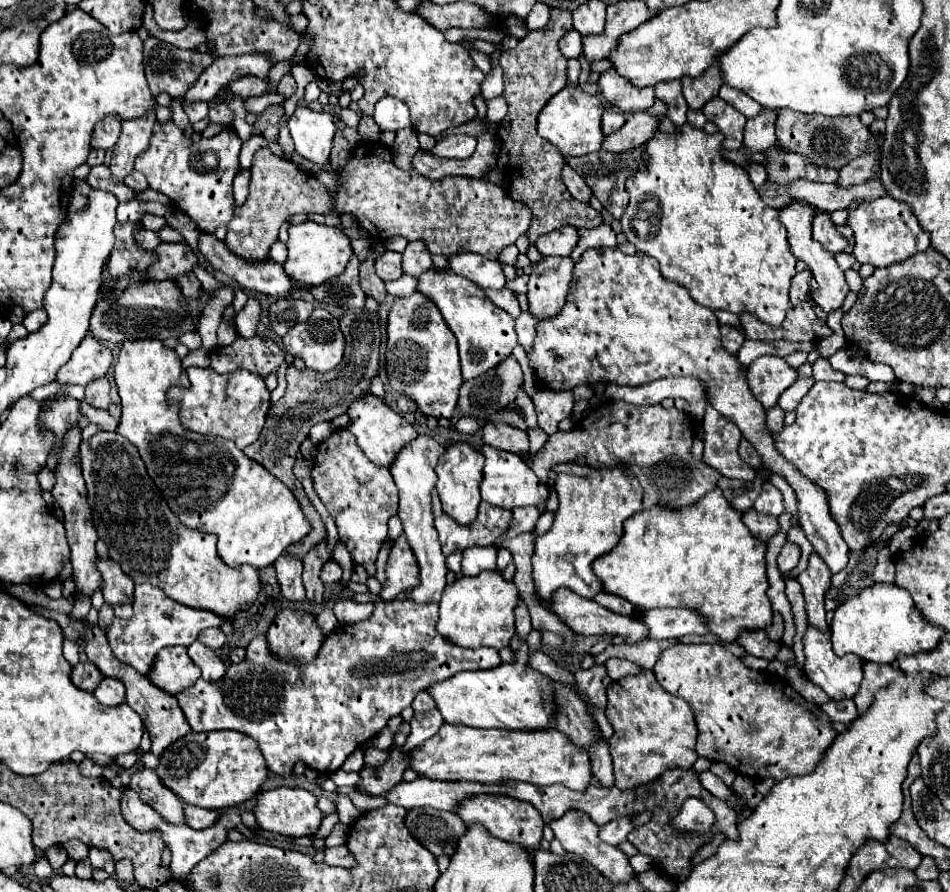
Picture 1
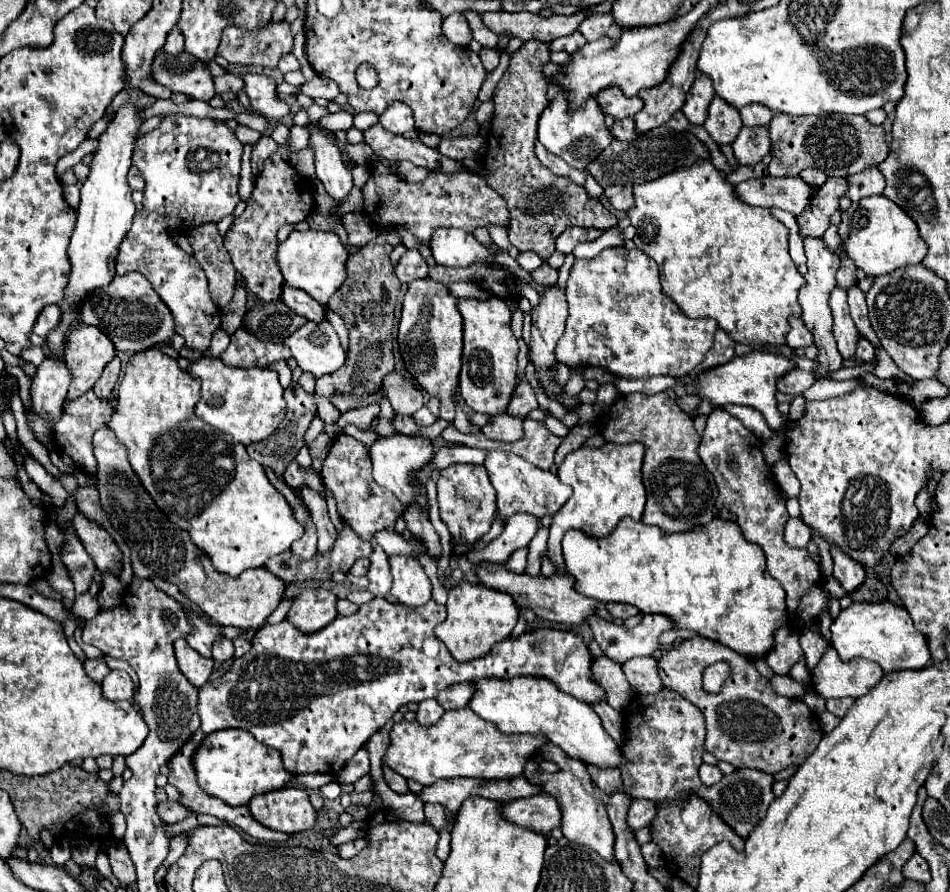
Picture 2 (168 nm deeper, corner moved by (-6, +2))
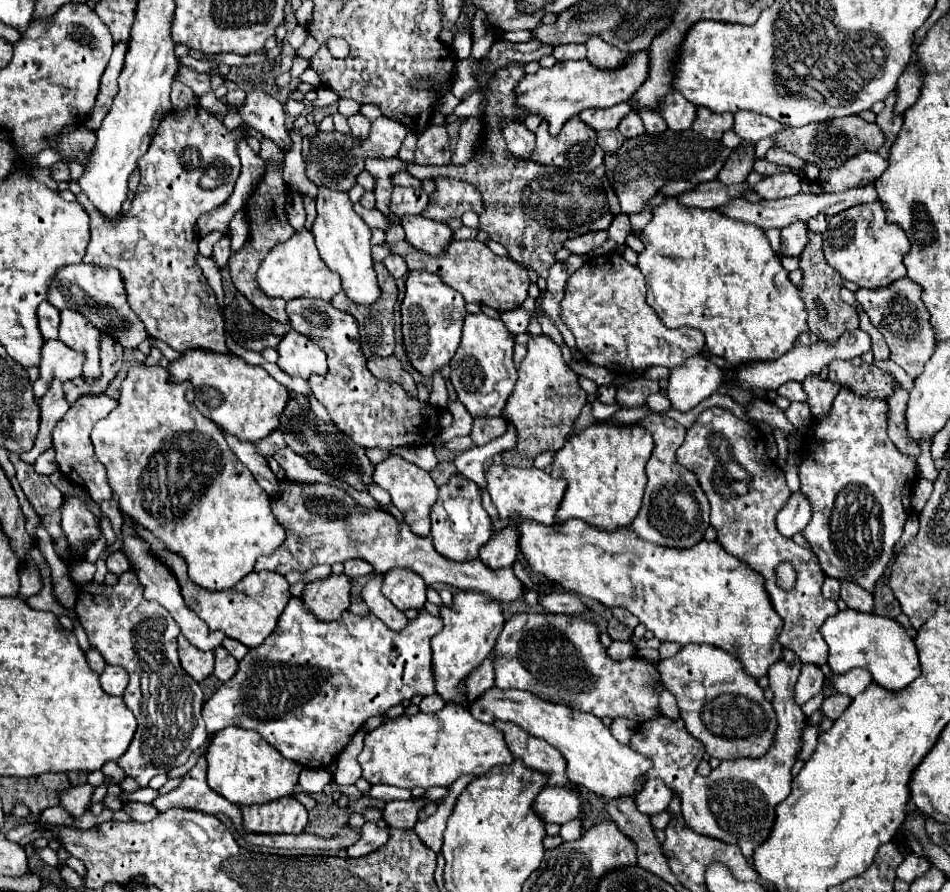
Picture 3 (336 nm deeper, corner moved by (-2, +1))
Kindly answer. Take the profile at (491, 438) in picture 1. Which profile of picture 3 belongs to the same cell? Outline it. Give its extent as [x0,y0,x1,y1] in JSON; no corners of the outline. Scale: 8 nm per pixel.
[469,416,507,446]

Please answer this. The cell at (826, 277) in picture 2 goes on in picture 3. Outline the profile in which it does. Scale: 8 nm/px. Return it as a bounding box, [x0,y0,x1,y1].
[803,376,839,418]

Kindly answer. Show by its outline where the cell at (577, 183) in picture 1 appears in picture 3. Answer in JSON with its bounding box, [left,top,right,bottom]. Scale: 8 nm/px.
[501,118,535,160]

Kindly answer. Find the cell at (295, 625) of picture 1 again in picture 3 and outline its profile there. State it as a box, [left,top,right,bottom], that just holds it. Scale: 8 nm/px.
[303,574,351,620]

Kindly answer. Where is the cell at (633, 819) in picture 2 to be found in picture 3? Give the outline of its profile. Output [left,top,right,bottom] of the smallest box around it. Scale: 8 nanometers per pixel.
[635,778,671,816]

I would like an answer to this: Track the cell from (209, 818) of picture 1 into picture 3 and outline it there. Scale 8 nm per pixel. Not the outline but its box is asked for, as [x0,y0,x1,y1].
[121,802,157,822]

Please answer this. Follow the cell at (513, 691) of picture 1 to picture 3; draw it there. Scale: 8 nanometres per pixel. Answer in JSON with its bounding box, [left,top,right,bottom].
[471,688,651,802]

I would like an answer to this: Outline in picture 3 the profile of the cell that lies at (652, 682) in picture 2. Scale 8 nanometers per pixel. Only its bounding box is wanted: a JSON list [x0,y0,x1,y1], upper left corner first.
[659,690,679,720]

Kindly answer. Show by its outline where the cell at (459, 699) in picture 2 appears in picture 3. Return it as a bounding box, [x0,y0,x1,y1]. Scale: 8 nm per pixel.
[465,652,495,702]

